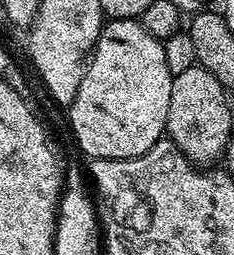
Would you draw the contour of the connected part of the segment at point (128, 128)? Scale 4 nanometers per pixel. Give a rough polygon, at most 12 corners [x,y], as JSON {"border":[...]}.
{"border":[[109,20],[68,105],[86,157],[166,135],[173,75],[140,22]]}

